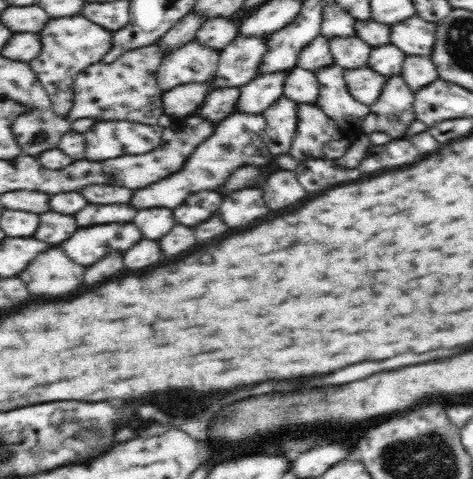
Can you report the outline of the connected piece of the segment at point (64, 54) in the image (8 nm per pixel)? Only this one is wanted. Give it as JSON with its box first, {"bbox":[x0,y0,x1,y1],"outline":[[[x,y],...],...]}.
{"bbox":[29,16,113,115],"outline":[[[84,16],[52,18],[38,32],[42,41],[42,51],[29,62],[30,68],[37,75],[38,81],[46,88],[54,102],[56,114],[66,115],[73,106],[76,75],[90,65],[99,63],[108,51],[111,51],[113,36],[110,30],[92,23]]]}

